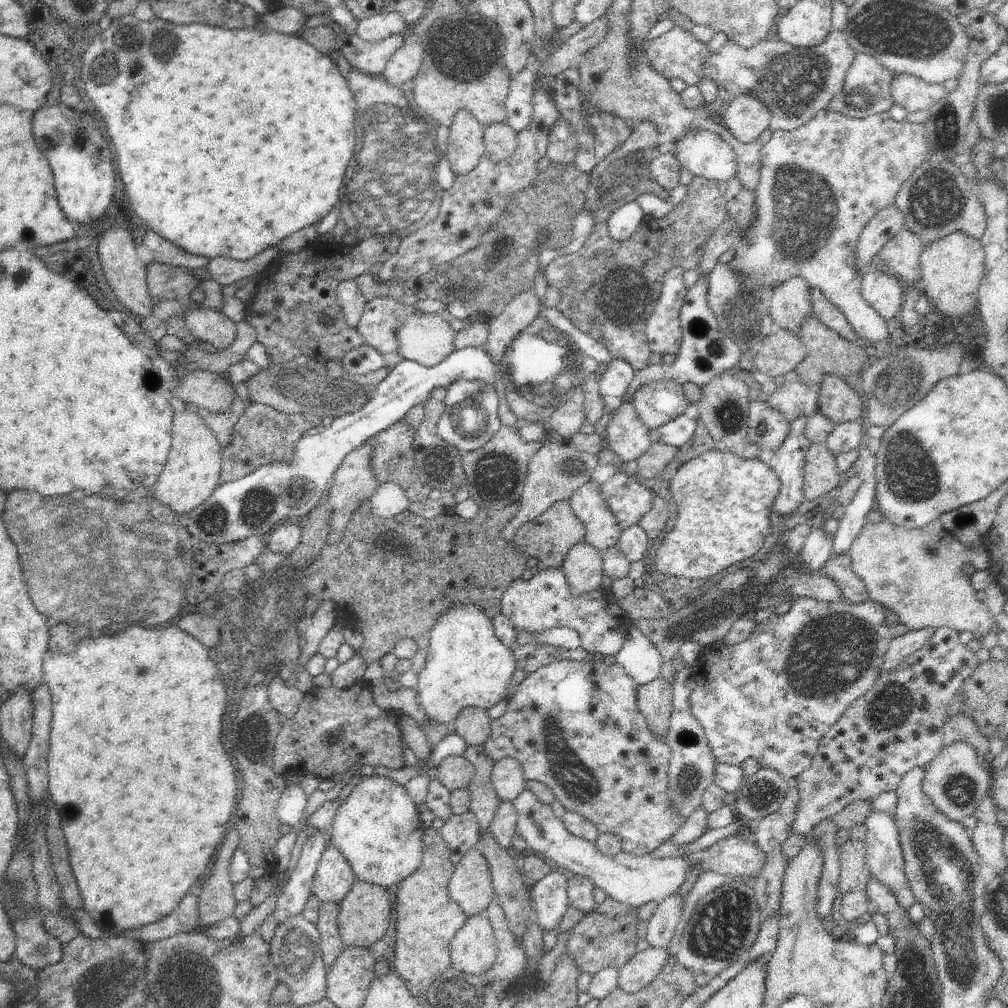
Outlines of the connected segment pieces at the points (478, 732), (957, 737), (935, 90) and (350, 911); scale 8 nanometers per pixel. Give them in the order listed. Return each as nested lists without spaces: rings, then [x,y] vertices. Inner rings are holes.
[[[466,707],[459,712],[453,729],[464,739],[468,748],[487,742],[493,733],[491,724],[492,719],[487,711],[478,707]]]
[[[964,713],[951,716],[945,724],[943,746],[947,747],[957,742],[970,743],[976,749],[978,762],[982,763],[982,758],[989,752],[988,739],[979,731],[975,720]]]
[[[896,75],[892,81],[891,93],[895,104],[899,104],[906,109],[906,112],[918,112],[918,110],[928,110],[933,104],[936,104],[940,99],[943,99],[950,92],[944,85],[931,85],[924,82],[914,75]]]
[[[356,880],[346,898],[339,904],[337,927],[344,950],[369,949],[386,934],[390,928],[390,917],[394,914],[390,905],[389,891],[378,885]]]

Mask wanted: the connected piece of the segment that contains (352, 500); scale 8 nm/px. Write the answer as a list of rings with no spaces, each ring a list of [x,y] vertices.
[[[368,441],[360,448],[353,450],[348,456],[342,459],[339,467],[336,469],[333,475],[332,486],[329,488],[329,504],[332,505],[333,518],[330,520],[330,529],[332,531],[332,537],[339,541],[342,536],[345,536],[348,528],[351,527],[348,522],[359,513],[360,506],[363,500],[370,499],[374,496],[379,482],[373,473],[371,465],[373,457],[372,442]]]

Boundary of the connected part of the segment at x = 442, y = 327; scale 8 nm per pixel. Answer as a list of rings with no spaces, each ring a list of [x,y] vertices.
[[[410,308],[406,322],[397,332],[399,352],[404,359],[412,359],[425,367],[433,367],[455,351],[456,335],[457,332],[454,332],[454,328],[448,322],[442,320],[442,317],[438,314],[424,314]]]

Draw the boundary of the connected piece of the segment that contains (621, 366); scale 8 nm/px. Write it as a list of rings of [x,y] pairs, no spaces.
[[[614,358],[599,382],[599,393],[604,396],[624,398],[630,388],[635,370],[622,359]]]

